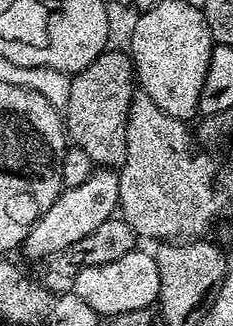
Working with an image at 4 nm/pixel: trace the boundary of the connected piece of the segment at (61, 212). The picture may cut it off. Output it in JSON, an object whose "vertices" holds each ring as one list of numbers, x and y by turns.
{"vertices":[[103,168,92,174,85,184,79,184,72,190,64,189,59,198,35,222,29,236,23,241,22,253,31,258,50,259,52,255,59,254,77,243,82,237,89,236,107,218,116,213,119,204,119,176,114,169]]}

